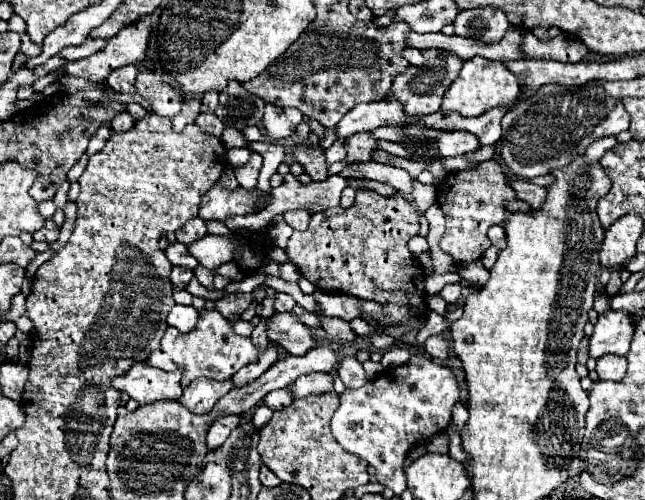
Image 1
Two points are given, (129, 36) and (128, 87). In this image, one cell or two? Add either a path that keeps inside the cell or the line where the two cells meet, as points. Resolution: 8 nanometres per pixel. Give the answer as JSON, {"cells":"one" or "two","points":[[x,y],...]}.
{"cells":"two","points":[[105,82],[105,80],[107,80],[112,71],[115,71],[120,67],[125,67],[126,65],[136,66]]}

